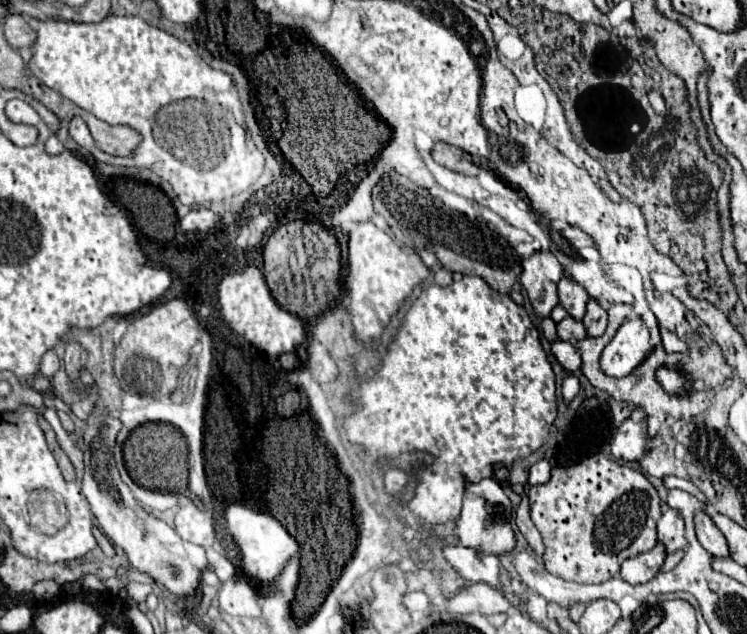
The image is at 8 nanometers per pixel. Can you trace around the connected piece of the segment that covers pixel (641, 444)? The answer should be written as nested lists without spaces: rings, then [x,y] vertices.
[[[626,419],[616,435],[610,441],[610,449],[612,455],[616,459],[624,459],[624,461],[636,461],[642,457],[642,453],[646,451],[646,441],[648,441],[648,419],[640,419],[640,421],[632,421]]]

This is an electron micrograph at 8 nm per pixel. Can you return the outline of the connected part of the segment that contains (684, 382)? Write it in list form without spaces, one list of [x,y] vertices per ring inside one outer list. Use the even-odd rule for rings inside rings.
[[[668,365],[656,369],[656,381],[668,395],[674,397],[684,397],[694,389],[694,381],[688,377],[688,373],[684,373],[682,369],[672,369]]]

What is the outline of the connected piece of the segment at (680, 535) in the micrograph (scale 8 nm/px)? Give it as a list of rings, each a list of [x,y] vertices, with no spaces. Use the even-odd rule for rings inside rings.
[[[666,509],[666,513],[658,521],[658,539],[666,545],[668,553],[678,549],[686,549],[688,541],[684,537],[684,519],[676,509]]]

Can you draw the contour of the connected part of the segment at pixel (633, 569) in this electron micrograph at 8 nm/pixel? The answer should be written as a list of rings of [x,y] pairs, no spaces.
[[[658,543],[654,549],[626,559],[622,563],[622,571],[620,573],[622,573],[624,581],[628,581],[632,585],[646,583],[662,569],[664,559],[666,559],[666,549],[664,549],[664,545]]]

